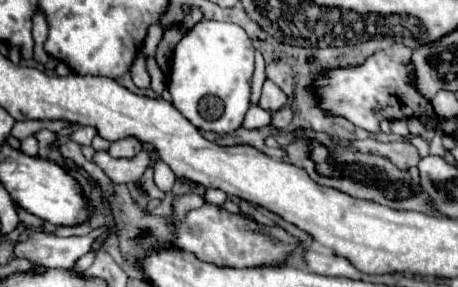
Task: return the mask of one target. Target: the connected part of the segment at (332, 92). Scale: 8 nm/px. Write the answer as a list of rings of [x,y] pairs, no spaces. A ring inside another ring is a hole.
[[[393,45],[385,51],[371,55],[363,65],[353,69],[331,69],[317,79],[319,93],[323,97],[321,107],[331,115],[343,115],[357,127],[367,131],[377,131],[381,119],[407,119],[413,115],[431,115],[433,107],[427,99],[423,99],[413,83],[413,65],[411,65],[411,49],[405,45]],[[377,107],[377,111],[373,111]]]

